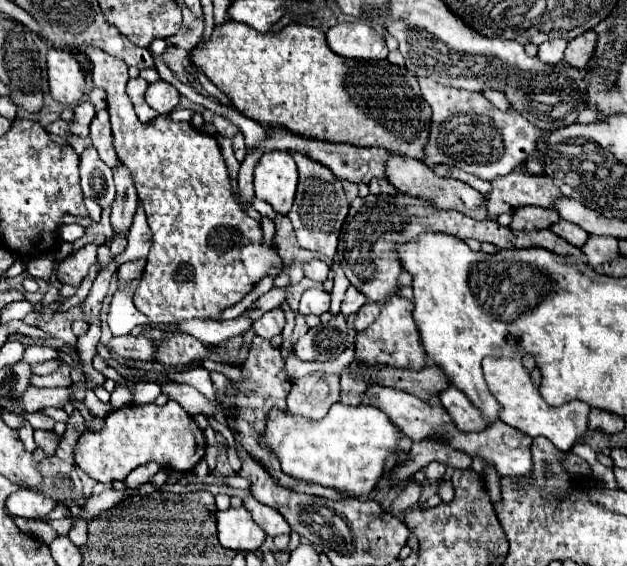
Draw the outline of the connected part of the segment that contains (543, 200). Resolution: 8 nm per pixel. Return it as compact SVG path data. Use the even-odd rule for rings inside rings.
M511 171L505 177L493 181L491 197L487 197L489 217L495 219L501 213L515 213L521 207L537 205L551 209L555 199L563 197L559 187L547 175L529 175L523 171Z

